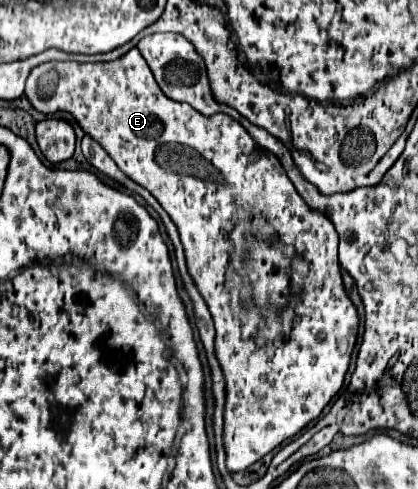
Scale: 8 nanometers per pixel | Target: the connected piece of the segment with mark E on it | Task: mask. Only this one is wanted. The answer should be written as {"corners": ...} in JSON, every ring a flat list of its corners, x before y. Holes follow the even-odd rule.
{"corners":[[136,47,120,59,108,63,42,63,34,67,26,79,26,97,40,113,72,113,78,125,108,151,114,163,130,179,146,187,176,223,186,251,188,271,194,277,200,295,208,303,216,325,216,357,226,377,224,445,228,469,232,473,248,469,274,447,300,433,310,421,318,419,322,409,330,403,330,399,340,391,344,383,344,375,350,365,350,353,356,343,358,317,352,301,342,287,342,273,338,269,338,235,330,229,330,221,326,219,326,215,312,213,306,207,306,203,290,183,286,171,282,169,280,161,272,153,260,149,246,133,246,129,232,117,224,113,204,117,188,103,168,99,160,91,150,67,146,65,144,57],[238,207,252,215,250,223,254,231,261,232,261,227,266,223,272,225,276,233,273,238,284,245,292,245,294,251,298,251,302,257,308,257,310,263,310,271,306,275,306,291,302,298,296,300,294,307,292,331,290,335,268,343,268,347,258,347,254,339,242,339,242,323,234,317,230,295,224,289,230,251,234,249,234,243,228,235,236,227]]}

